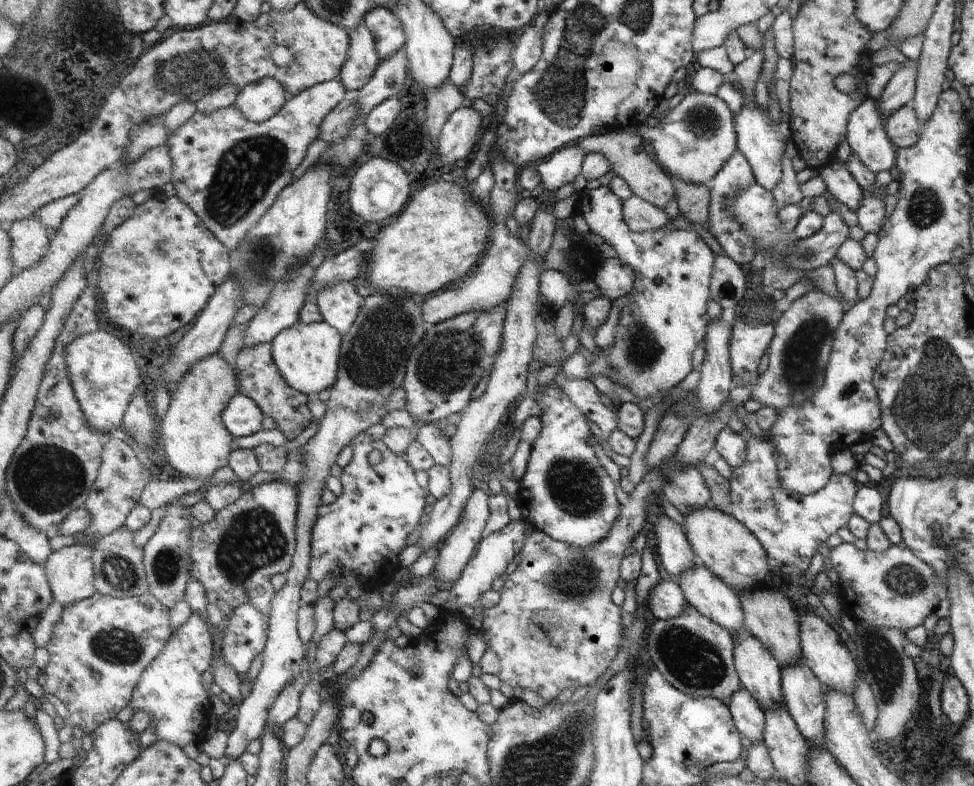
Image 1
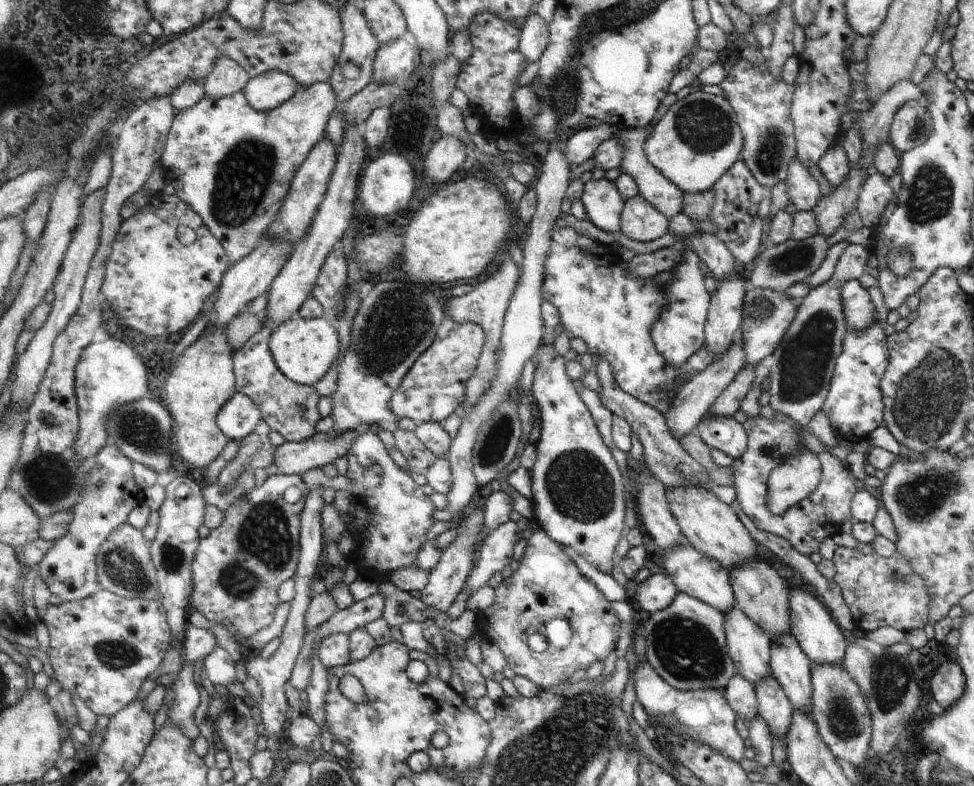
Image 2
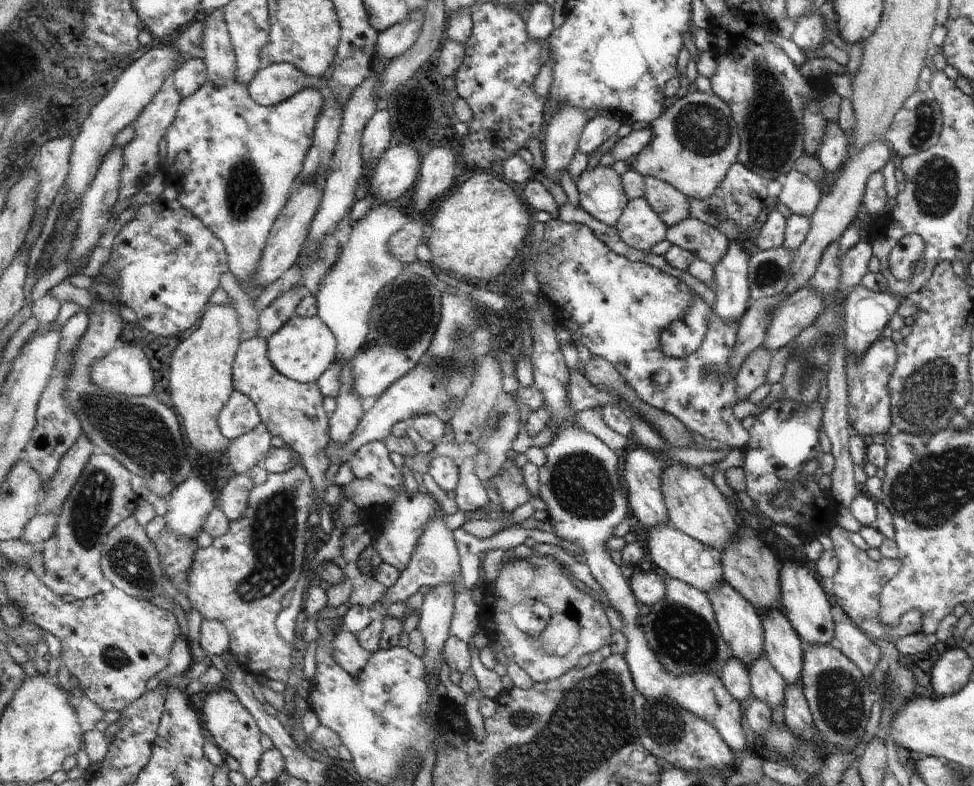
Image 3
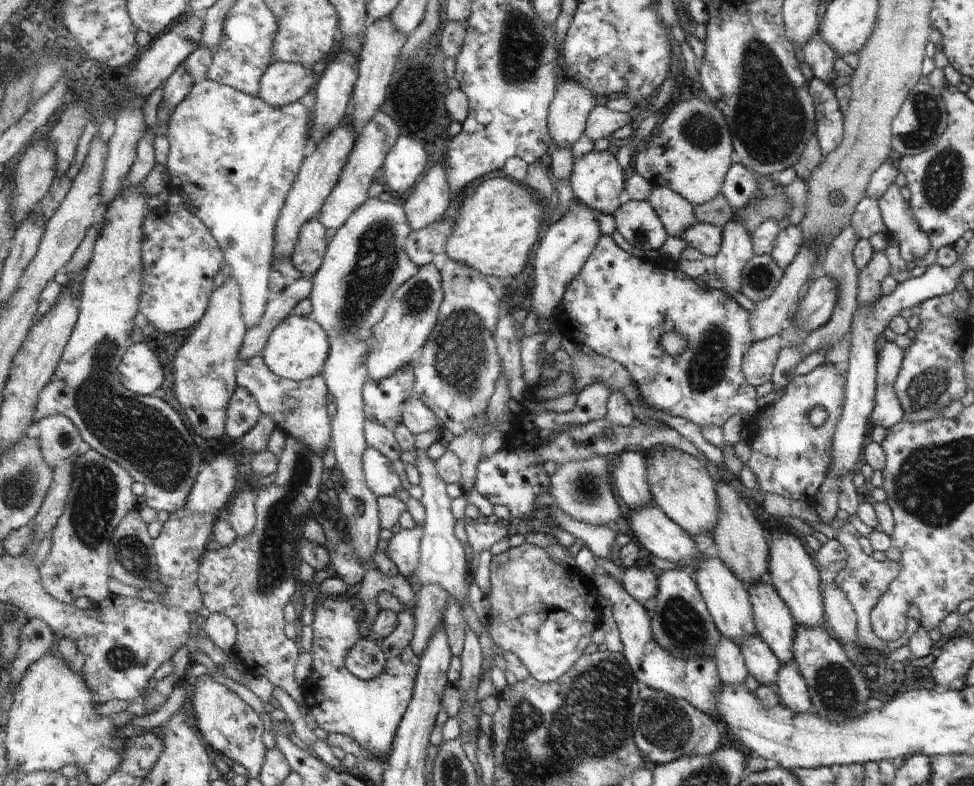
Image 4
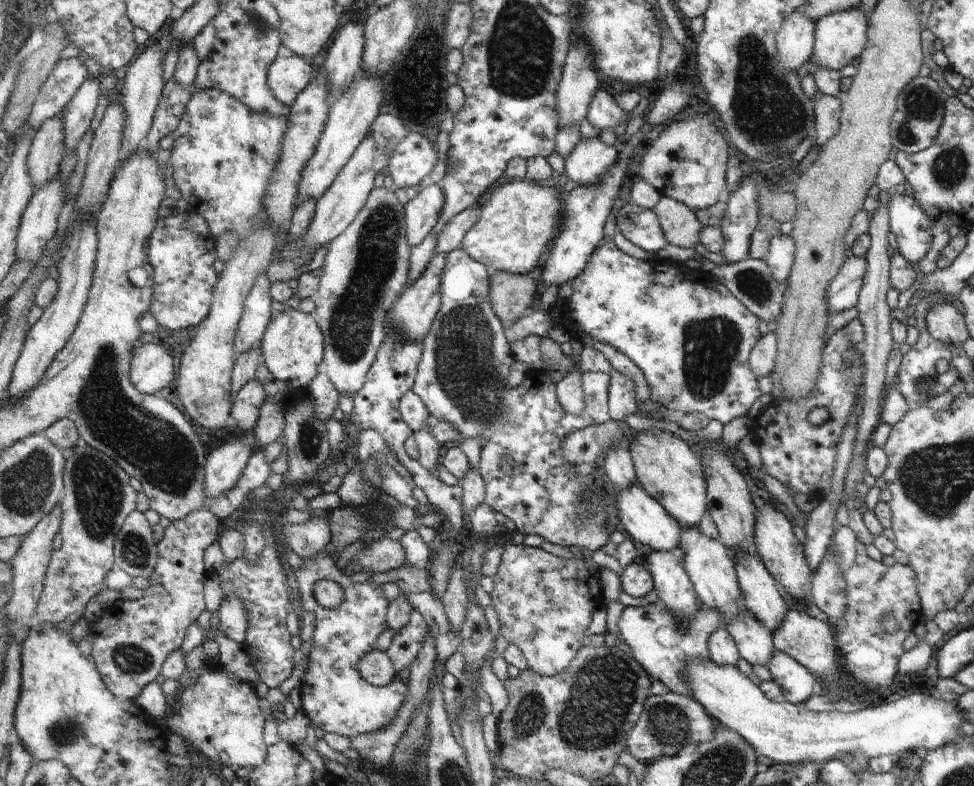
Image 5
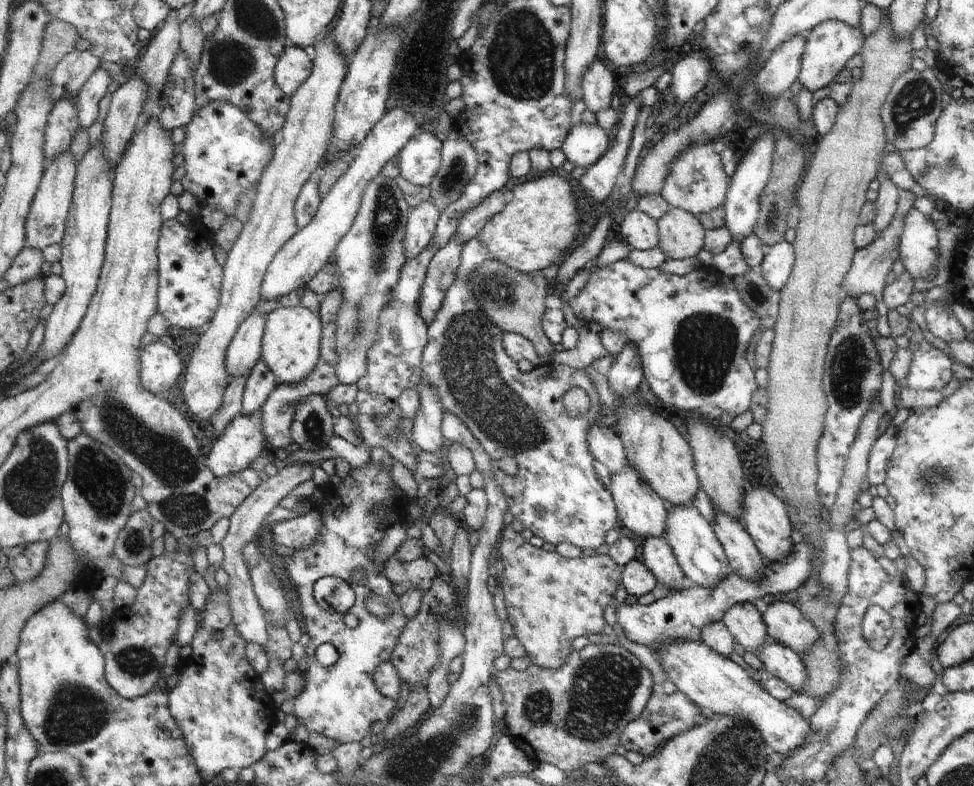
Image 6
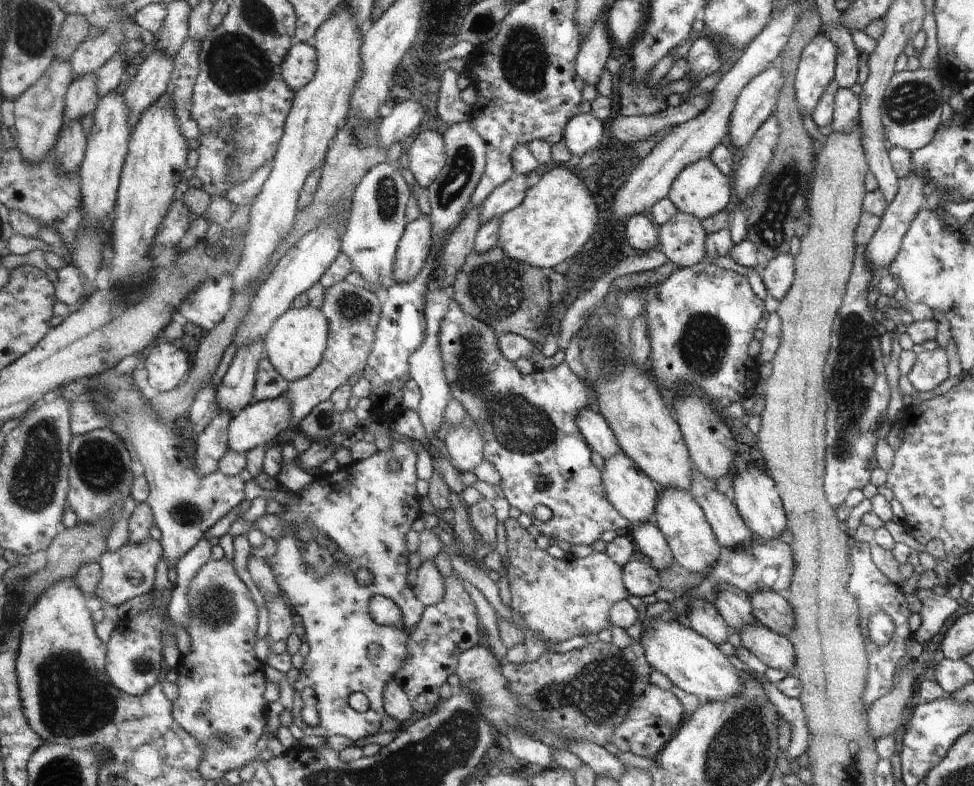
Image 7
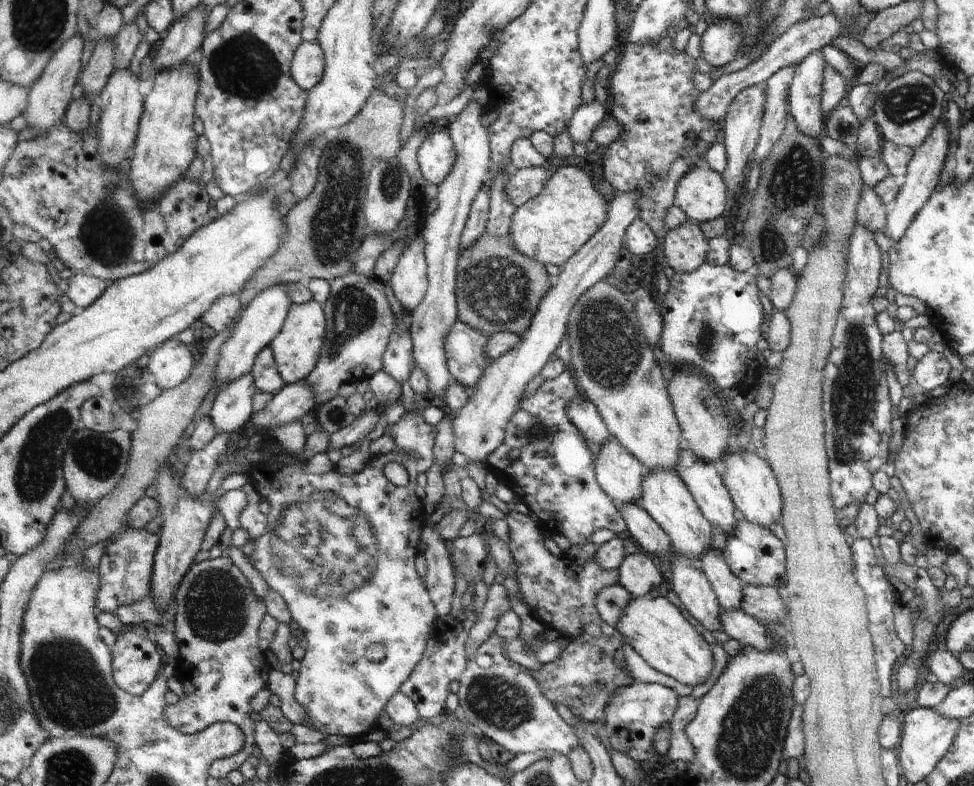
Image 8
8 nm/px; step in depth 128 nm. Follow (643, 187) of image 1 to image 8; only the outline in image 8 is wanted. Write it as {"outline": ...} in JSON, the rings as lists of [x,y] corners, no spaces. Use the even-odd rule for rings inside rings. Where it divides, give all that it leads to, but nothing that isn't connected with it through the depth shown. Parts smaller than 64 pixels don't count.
{"outline":[[[689,220],[679,228],[668,230],[664,240],[664,256],[677,273],[692,273],[706,262],[709,240],[699,222]]]}

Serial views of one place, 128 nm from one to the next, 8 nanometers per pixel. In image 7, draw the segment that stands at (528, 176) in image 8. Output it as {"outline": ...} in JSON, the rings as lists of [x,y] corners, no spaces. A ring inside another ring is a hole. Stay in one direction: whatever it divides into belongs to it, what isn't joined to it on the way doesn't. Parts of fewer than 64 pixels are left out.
{"outline":[[[515,174],[509,182],[499,186],[481,206],[482,224],[495,217],[502,217],[510,210],[517,208],[527,196],[529,178],[526,175]]]}

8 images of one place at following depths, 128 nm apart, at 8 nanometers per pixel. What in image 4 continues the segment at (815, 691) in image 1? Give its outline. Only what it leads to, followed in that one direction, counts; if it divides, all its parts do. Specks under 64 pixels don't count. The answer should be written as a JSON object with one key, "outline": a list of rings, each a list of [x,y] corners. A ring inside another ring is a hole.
{"outline":[[[755,581],[754,584],[745,585],[745,589],[749,595],[758,636],[770,646],[780,664],[790,663],[791,641],[796,623],[787,605],[769,583]]]}

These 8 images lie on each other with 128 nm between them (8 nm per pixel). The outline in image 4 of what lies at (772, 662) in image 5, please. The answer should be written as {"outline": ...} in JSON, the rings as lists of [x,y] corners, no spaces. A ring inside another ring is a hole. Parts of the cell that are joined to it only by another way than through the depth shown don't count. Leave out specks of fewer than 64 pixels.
{"outline":[[[791,661],[779,666],[774,683],[777,686],[778,697],[784,702],[783,705],[793,713],[809,711],[811,701],[808,699],[808,688],[797,665]]]}

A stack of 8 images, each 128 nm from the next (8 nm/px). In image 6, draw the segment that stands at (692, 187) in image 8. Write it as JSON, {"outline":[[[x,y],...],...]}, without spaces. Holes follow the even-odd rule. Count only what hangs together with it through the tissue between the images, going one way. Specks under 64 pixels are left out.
{"outline":[[[715,141],[689,144],[683,154],[671,164],[671,174],[665,180],[661,195],[674,208],[687,210],[692,214],[707,214],[726,203],[729,191],[729,177],[722,168],[722,156],[718,154],[719,144]]]}

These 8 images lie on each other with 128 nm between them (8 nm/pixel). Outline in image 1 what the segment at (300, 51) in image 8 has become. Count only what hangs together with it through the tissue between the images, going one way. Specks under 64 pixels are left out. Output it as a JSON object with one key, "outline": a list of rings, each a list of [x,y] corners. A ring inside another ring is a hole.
{"outline":[[[267,77],[240,90],[236,105],[253,122],[265,122],[281,112],[292,95],[276,78]]]}

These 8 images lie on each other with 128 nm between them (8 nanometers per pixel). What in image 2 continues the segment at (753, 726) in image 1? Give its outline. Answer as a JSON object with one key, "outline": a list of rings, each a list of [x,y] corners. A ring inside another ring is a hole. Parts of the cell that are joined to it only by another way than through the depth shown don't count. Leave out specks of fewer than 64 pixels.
{"outline":[[[733,673],[721,690],[727,704],[739,716],[750,719],[756,714],[756,696],[753,684],[745,680],[739,673]]]}

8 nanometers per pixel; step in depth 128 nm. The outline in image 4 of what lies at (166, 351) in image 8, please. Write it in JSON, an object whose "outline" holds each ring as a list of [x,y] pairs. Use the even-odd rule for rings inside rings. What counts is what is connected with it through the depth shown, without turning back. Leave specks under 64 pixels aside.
{"outline":[[[133,344],[119,363],[124,385],[140,395],[153,395],[165,382],[165,370],[149,344]]]}

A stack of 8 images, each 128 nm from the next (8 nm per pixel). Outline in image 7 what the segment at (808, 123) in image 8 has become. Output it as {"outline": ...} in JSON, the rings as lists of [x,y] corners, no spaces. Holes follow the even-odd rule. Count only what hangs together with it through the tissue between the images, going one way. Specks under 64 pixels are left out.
{"outline":[[[825,34],[815,35],[800,52],[792,87],[799,114],[811,116],[820,94],[831,79],[835,62],[835,47]]]}

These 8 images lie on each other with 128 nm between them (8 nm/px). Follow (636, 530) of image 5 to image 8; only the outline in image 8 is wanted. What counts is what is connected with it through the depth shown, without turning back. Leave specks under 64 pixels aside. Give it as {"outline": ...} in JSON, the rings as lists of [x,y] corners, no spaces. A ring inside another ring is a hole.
{"outline":[[[617,439],[606,440],[596,457],[599,484],[617,504],[641,503],[643,481],[650,471]]]}

